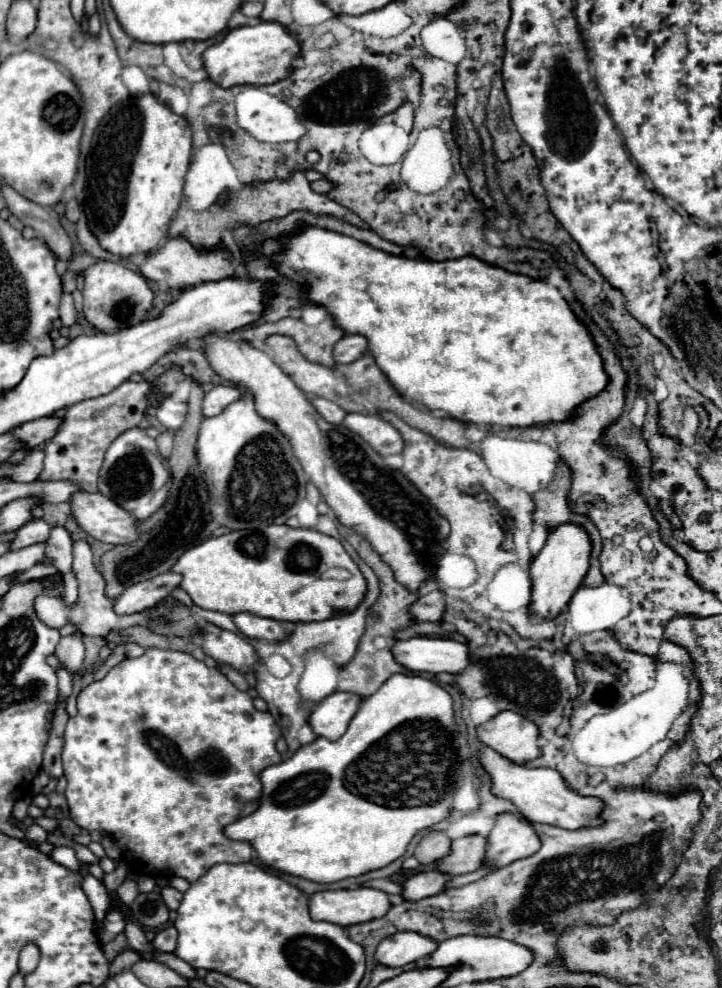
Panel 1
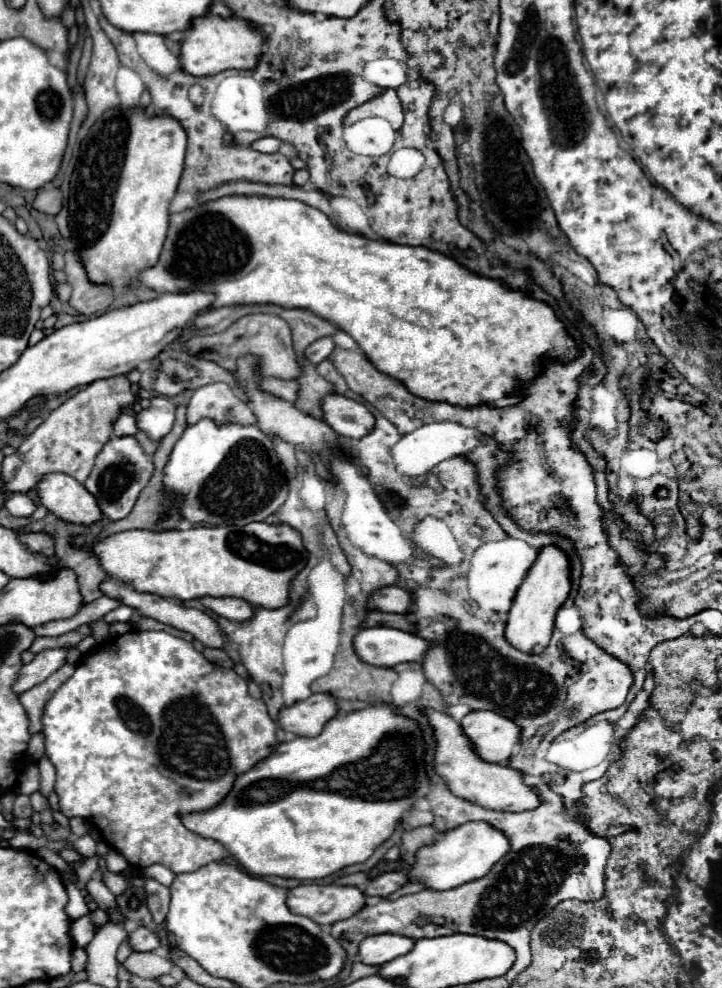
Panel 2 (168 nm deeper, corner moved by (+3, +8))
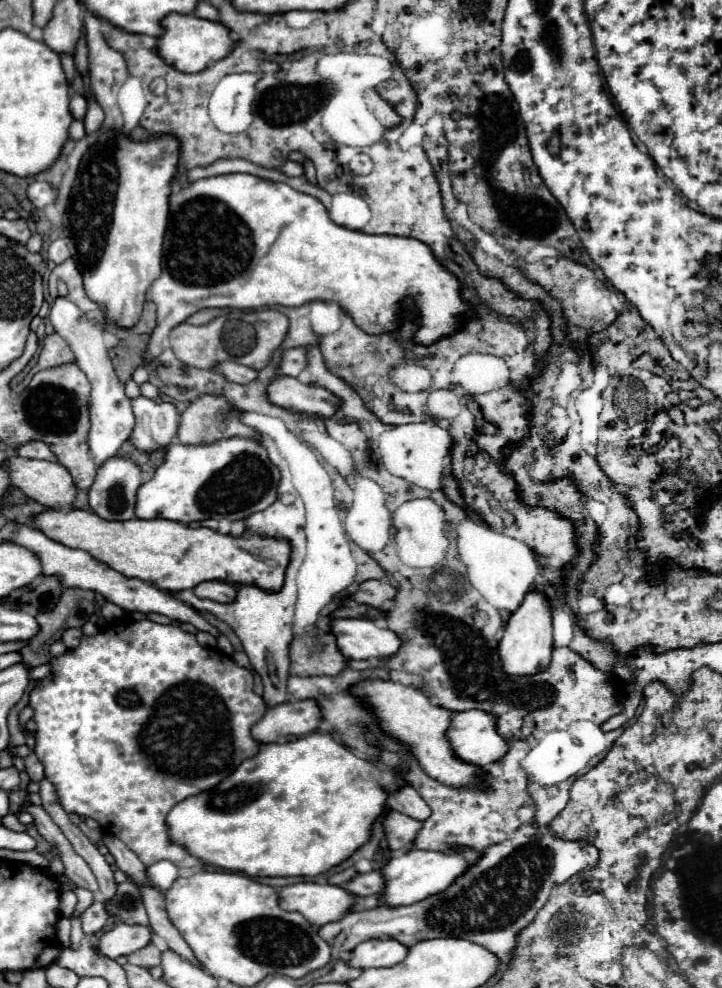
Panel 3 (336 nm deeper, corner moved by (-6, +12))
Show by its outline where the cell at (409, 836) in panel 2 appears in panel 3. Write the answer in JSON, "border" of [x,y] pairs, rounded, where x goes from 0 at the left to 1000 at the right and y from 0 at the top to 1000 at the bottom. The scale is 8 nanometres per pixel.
{"border":[[[537,820],[529,828],[529,836],[532,836],[532,842],[535,842],[535,850],[537,850],[537,856],[540,860],[562,860],[576,842],[584,838],[584,834],[579,830],[571,830],[568,826],[560,826],[554,822],[543,822]]]}

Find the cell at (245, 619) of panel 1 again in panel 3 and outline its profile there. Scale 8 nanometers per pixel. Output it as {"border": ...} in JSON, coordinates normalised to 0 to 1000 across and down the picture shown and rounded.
{"border":[[[285,587],[271,591],[271,595],[266,597],[274,605],[288,605],[288,607],[299,607],[299,609],[321,609],[327,605],[327,595],[319,589],[310,587]]]}

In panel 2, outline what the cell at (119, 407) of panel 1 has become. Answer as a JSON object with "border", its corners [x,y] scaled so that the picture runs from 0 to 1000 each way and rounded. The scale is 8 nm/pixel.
{"border":[[[176,381],[132,385],[120,393],[109,395],[79,415],[73,415],[62,423],[62,427],[32,445],[32,449],[18,462],[7,462],[1,474],[7,494],[15,498],[37,498],[71,478],[96,480],[104,486],[118,488],[132,470],[132,462],[137,460],[143,449],[157,441],[159,425],[170,419],[173,413],[181,413],[187,407],[190,401]]]}

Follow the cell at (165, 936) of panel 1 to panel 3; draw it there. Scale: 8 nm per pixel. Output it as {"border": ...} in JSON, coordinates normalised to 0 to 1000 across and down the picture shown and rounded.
{"border":[[[161,935],[139,945],[133,960],[141,968],[161,972],[163,968],[177,968],[208,953],[208,939],[188,935]]]}

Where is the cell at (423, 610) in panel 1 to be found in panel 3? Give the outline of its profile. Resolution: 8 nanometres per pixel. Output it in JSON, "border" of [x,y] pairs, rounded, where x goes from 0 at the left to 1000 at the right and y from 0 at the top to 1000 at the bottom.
{"border":[[[507,587],[496,593],[496,597],[485,605],[526,617],[532,615],[535,609],[546,607],[546,603],[548,603],[548,595],[543,595],[535,587]]]}

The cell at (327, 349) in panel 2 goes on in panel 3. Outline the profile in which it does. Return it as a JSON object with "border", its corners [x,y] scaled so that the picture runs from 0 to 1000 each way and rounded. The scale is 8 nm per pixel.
{"border":[[[402,352],[402,354],[393,354],[388,368],[382,372],[382,379],[410,383],[421,372],[424,372],[424,354],[421,352]]]}

